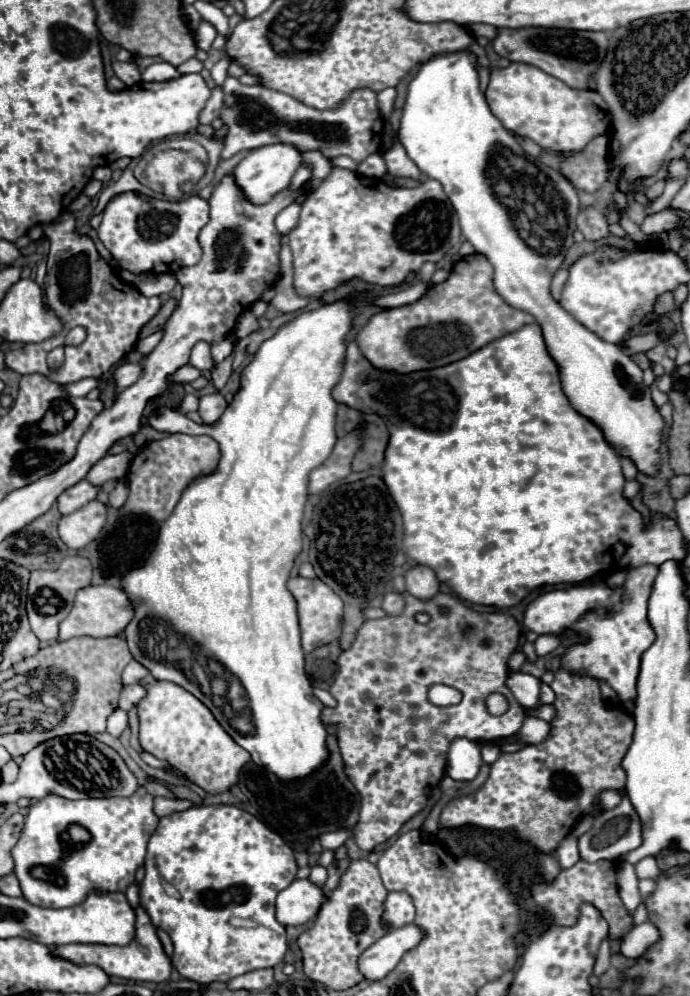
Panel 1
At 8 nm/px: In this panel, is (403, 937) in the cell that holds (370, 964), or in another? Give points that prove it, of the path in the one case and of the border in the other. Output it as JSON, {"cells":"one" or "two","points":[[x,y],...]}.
{"cells":"one","points":[[375,964],[394,935]]}

